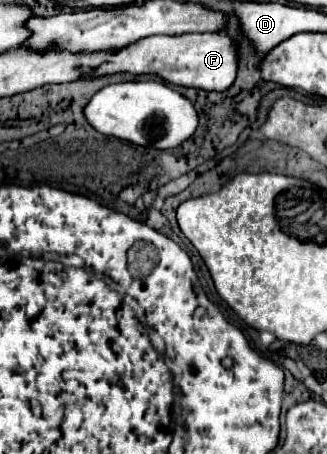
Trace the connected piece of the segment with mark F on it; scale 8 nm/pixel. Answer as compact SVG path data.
M184 33L184 35L154 35L140 39L114 55L106 57L94 71L84 69L86 79L98 79L114 73L158 75L162 81L182 87L198 87L204 91L224 91L236 79L236 51L232 39L220 33Z

